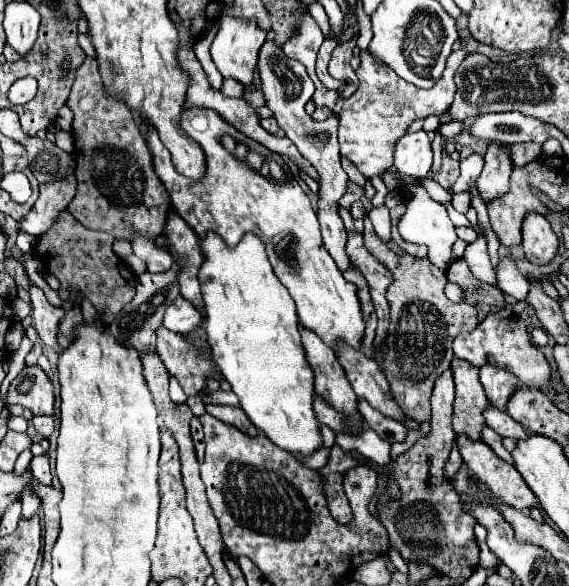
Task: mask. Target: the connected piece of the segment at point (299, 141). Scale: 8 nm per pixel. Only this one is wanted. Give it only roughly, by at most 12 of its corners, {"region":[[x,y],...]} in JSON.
{"region":[[275,41],[259,51],[257,73],[279,127],[319,175],[319,225],[327,251],[345,271],[347,231],[331,115],[305,113],[315,85]]}

